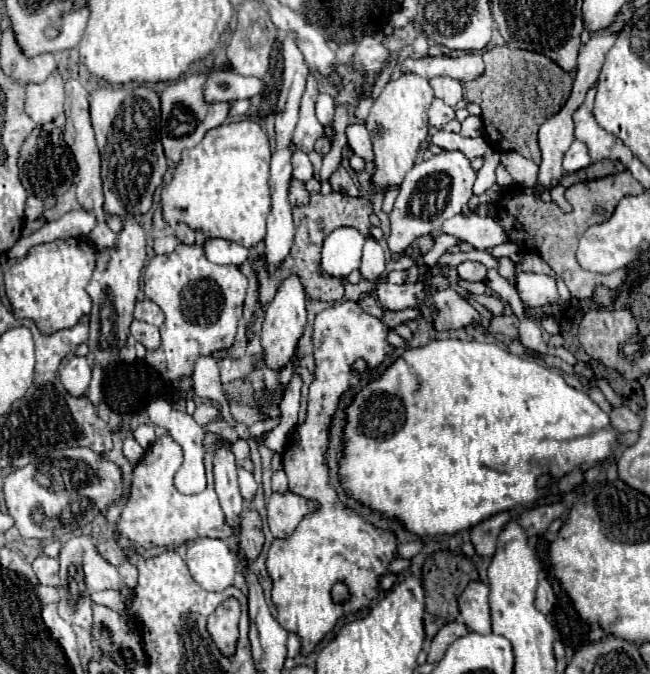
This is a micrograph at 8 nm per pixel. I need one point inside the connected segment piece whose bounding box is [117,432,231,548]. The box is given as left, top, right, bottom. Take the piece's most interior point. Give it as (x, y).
(156, 515)

